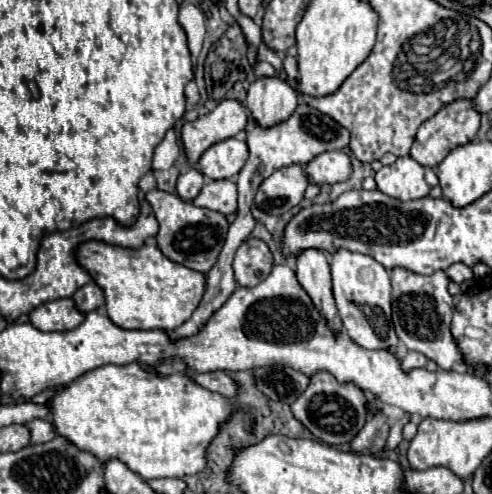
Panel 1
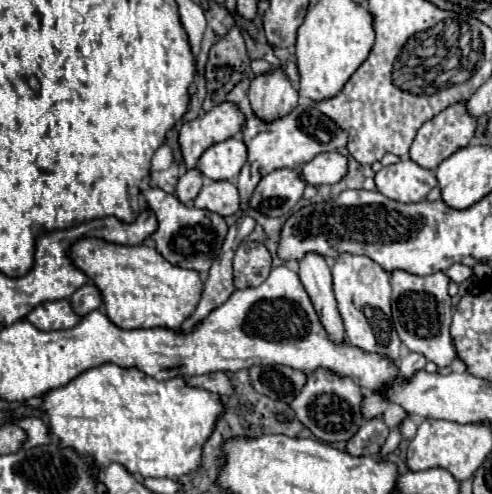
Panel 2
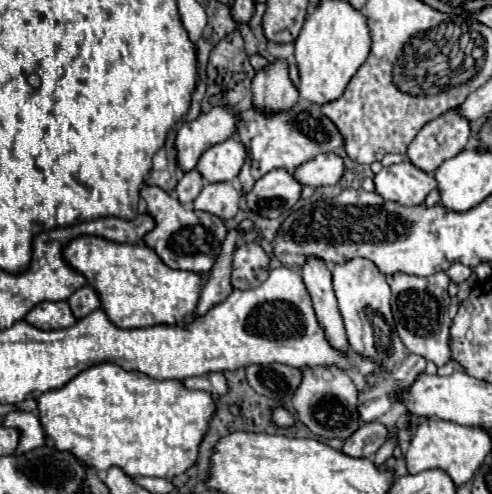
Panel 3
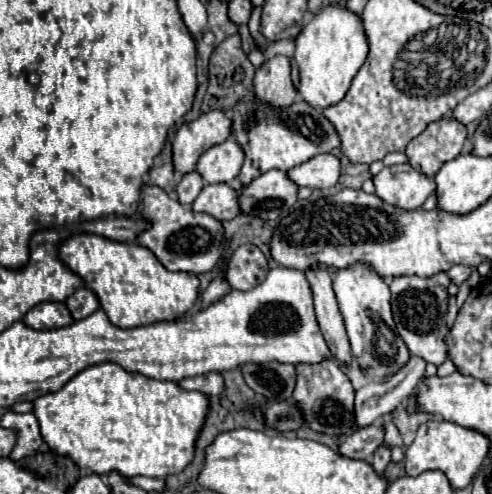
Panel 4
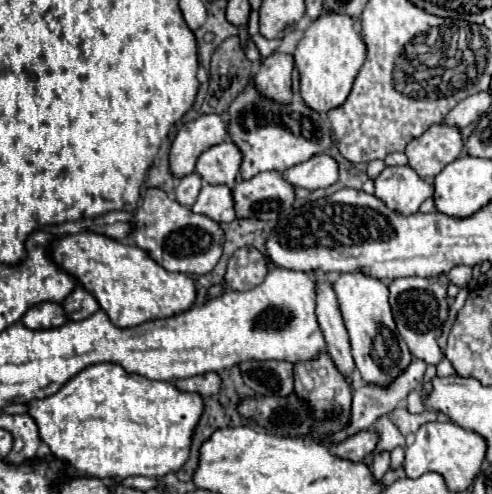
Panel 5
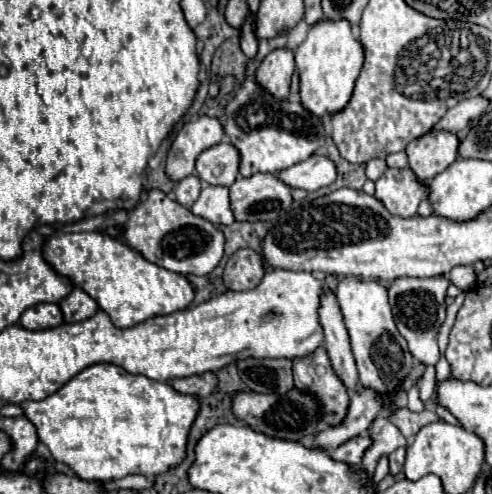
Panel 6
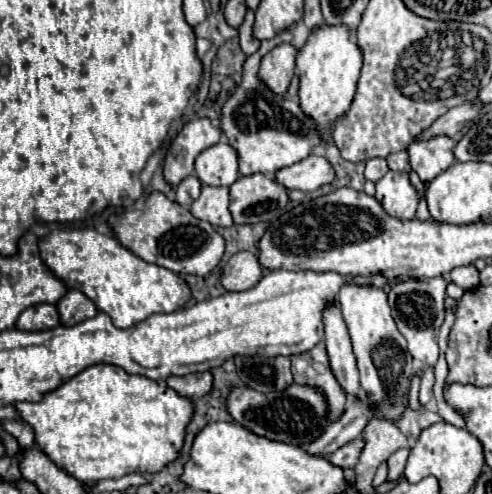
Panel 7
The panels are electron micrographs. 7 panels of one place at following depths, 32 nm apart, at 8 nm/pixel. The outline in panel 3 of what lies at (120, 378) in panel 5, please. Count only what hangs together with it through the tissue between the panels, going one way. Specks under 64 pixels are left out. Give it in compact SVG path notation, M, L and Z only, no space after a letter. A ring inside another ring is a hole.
M104 362L104 364L98 364L98 366L92 366L84 372L80 372L76 378L72 378L66 386L58 388L58 390L50 390L46 394L42 394L38 398L38 416L42 420L42 426L44 426L44 432L50 440L54 440L54 446L60 448L60 450L68 450L72 452L84 466L90 466L90 468L96 468L98 472L102 470L108 470L110 466L120 466L124 472L128 472L128 476L156 476L156 478L174 478L178 474L184 474L188 468L192 468L198 460L198 450L200 450L200 444L202 444L202 438L206 436L208 428L210 428L210 420L216 412L216 402L214 402L214 396L210 392L204 392L204 390L188 390L184 386L182 380L154 380L142 372L128 372L124 368L120 368L118 364L110 364L110 362Z

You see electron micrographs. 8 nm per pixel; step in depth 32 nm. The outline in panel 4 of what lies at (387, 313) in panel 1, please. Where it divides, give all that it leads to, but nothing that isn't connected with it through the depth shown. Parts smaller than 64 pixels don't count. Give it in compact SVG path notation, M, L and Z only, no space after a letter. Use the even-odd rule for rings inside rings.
M356 262L348 268L340 268L334 272L334 292L338 298L340 312L344 316L346 332L350 338L352 354L356 356L358 364L366 368L366 376L370 378L386 378L400 364L408 362L408 348L400 340L394 320L392 320L392 309L390 304L391 292L388 290L388 284L384 282L382 276L374 272L370 264Z

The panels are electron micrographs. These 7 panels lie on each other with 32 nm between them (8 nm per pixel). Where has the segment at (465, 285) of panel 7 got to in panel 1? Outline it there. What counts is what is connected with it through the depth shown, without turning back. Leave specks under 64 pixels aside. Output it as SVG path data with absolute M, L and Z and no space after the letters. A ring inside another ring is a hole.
M456 262L456 264L448 266L448 268L446 268L446 274L450 276L450 280L454 280L454 282L458 282L458 284L462 284L462 282L474 278L472 268L468 268L468 266L462 264L462 262Z

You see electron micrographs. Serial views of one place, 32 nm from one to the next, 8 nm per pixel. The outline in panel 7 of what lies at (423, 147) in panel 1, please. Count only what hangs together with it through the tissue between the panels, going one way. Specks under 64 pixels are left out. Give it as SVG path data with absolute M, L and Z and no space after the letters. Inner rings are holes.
M434 136L430 140L414 140L408 146L410 166L426 184L454 164L456 142L450 136Z

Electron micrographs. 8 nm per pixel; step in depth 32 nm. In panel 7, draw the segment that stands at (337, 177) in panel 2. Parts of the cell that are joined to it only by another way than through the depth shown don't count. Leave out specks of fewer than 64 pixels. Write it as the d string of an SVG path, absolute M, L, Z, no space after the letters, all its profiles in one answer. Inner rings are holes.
M308 156L292 164L290 168L278 170L276 180L280 180L280 184L284 184L290 190L298 188L304 192L312 192L334 180L334 168L322 156Z

